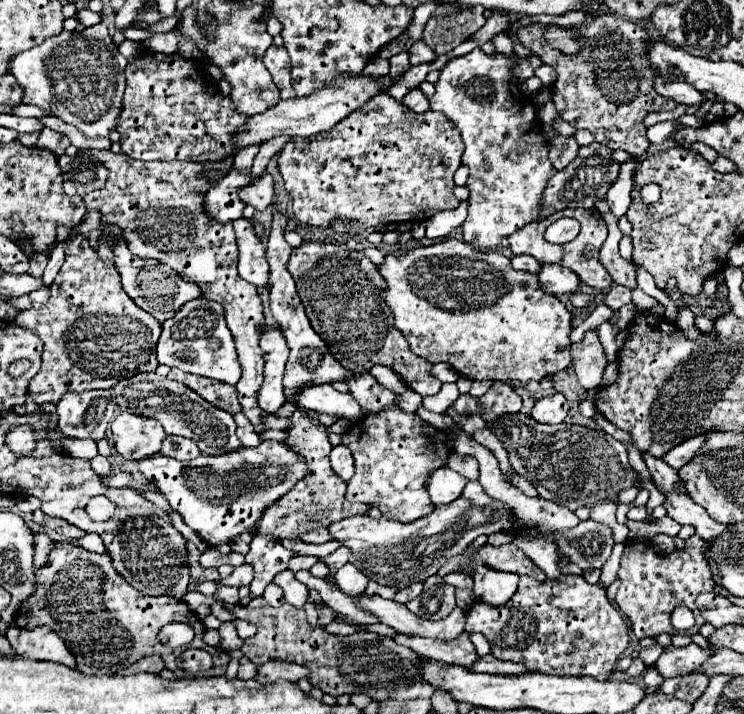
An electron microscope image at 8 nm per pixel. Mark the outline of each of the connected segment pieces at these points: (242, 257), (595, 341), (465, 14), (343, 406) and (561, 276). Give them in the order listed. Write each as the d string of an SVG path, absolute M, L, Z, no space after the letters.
M237 219L233 223L239 245L239 275L259 287L267 287L269 265L265 261L265 247L255 235L253 223L247 219Z
M597 329L587 331L583 341L571 345L571 365L573 365L575 377L579 379L579 385L583 389L601 385L601 377L607 367L607 357L605 357L605 349L599 341Z
M439 5L425 25L423 41L437 55L453 51L485 25L483 9L457 9L455 5Z
M331 385L305 387L297 403L305 409L313 409L317 413L327 413L327 415L337 415L349 421L359 421L363 417L359 403L351 397L351 393L339 393Z
M543 265L539 271L539 283L545 293L577 293L579 291L579 277L561 265Z

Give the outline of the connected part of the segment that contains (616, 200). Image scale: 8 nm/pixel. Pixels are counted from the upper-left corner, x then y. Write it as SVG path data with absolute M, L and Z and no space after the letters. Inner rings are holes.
M629 159L621 165L617 181L607 191L607 203L615 217L623 217L625 211L631 205L631 191L633 191L633 171L635 171L635 159Z

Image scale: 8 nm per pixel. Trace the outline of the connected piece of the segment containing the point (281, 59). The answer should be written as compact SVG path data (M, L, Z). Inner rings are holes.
M269 47L269 73L273 77L273 83L281 91L281 99L295 97L295 91L291 87L291 63L285 47Z

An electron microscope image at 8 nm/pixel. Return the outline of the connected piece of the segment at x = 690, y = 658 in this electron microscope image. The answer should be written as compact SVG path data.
M691 643L687 647L673 647L669 645L663 655L657 659L655 667L663 677L677 677L677 675L689 675L691 671L699 669L703 661L707 661L709 655L705 655L705 649Z

